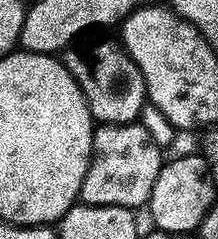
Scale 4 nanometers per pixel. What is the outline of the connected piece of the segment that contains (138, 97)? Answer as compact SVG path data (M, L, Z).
M119 42L92 43L89 47L72 45L63 52L64 68L71 73L84 94L88 111L97 124L126 125L135 123L148 103L148 90L138 65L124 52Z

